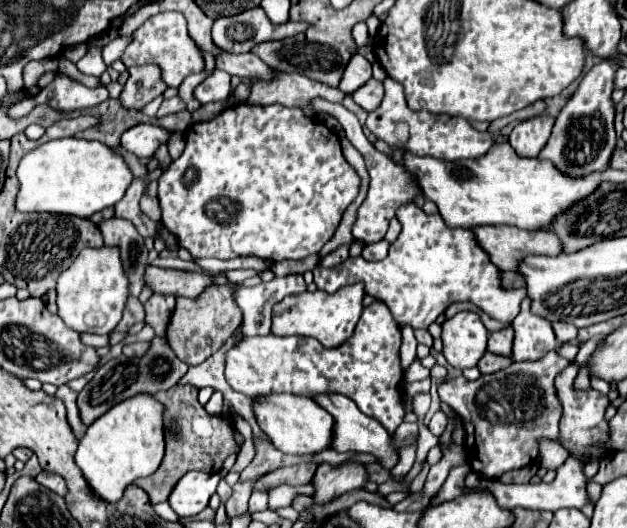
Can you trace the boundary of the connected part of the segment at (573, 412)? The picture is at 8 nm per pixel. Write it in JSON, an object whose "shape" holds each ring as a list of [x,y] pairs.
{"shape":[[[570,363],[558,377],[556,377],[556,391],[558,391],[558,399],[564,407],[564,415],[560,419],[560,441],[564,443],[564,447],[568,449],[570,455],[582,459],[582,461],[592,461],[592,459],[604,459],[606,453],[602,449],[596,449],[594,443],[608,439],[608,423],[604,419],[606,413],[606,395],[594,391],[594,389],[586,389],[586,391],[578,391],[574,389],[574,379],[578,375],[580,367],[576,363]]]}

